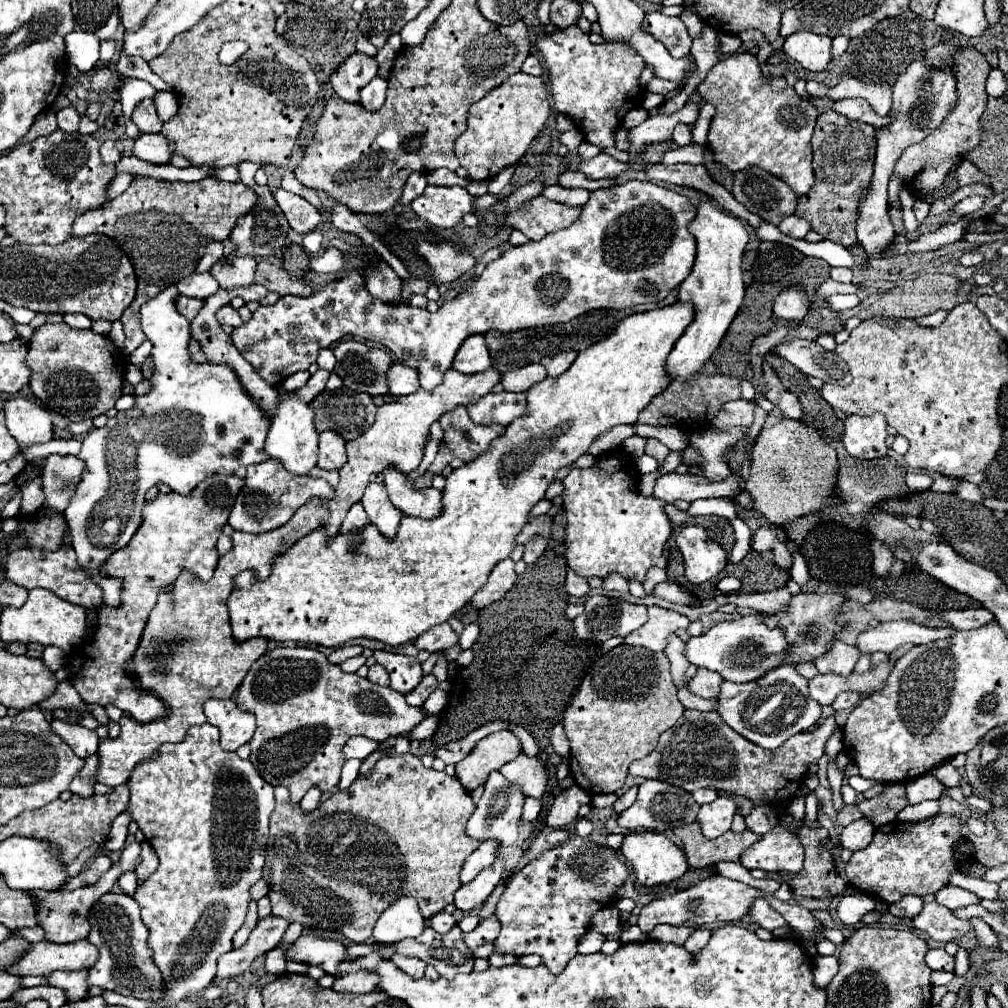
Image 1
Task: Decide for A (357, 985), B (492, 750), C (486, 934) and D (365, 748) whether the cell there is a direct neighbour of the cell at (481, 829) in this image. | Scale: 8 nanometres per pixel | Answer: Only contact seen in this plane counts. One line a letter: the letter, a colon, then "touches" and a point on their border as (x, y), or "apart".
A: apart
B: touches (488, 776)
C: apart
D: apart

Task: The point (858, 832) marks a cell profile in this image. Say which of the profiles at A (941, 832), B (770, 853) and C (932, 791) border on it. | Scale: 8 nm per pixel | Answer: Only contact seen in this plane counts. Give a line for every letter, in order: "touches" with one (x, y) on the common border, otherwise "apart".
A: touches (868, 844)
B: apart
C: apart

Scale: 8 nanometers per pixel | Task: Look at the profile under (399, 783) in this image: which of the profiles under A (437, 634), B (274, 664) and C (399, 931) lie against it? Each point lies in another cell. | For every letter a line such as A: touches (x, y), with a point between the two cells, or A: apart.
A: apart
B: touches (289, 794)
C: touches (392, 903)

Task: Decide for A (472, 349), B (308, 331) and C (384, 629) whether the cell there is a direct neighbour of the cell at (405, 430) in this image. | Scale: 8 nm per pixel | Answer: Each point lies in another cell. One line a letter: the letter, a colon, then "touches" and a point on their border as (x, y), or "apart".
A: touches (470, 373)
B: touches (438, 384)
C: touches (265, 579)

